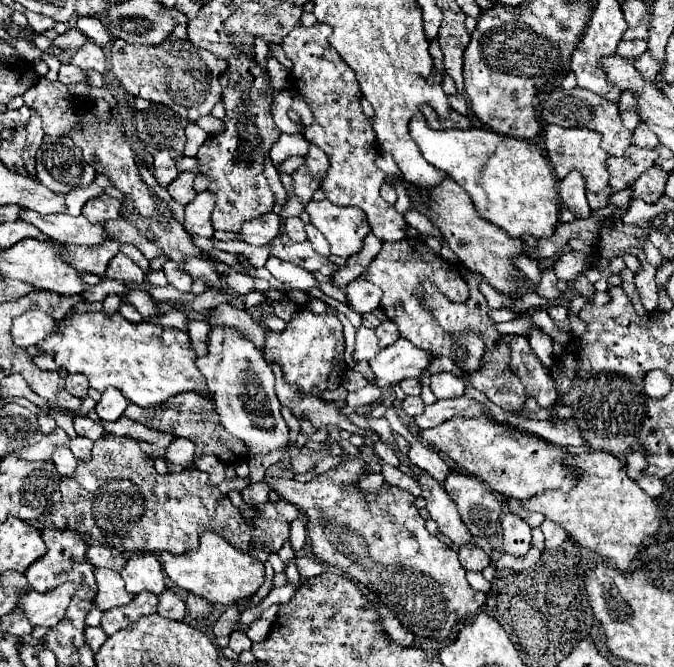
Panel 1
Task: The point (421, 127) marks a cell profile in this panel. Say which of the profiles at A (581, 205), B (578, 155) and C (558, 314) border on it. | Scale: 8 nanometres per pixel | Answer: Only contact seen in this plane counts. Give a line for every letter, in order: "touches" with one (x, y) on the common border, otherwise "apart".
A: touches (558, 194)
B: touches (552, 168)
C: apart

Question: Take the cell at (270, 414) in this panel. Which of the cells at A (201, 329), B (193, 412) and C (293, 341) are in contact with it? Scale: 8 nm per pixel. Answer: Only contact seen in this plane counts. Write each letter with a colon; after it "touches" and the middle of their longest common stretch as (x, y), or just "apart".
A: touches (206, 342)
B: touches (227, 430)
C: touches (264, 359)

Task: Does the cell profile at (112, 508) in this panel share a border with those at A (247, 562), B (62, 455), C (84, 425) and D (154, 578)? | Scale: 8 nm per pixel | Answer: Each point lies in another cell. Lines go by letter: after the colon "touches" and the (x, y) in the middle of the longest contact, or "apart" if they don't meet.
A: touches (198, 544)
B: touches (73, 473)
C: touches (100, 438)
D: touches (143, 552)

